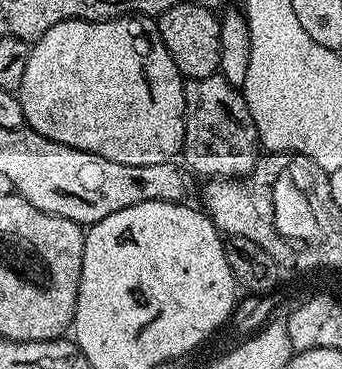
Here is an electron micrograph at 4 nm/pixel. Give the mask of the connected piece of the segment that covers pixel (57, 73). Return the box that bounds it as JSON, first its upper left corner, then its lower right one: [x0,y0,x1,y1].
[18,16,186,164]

